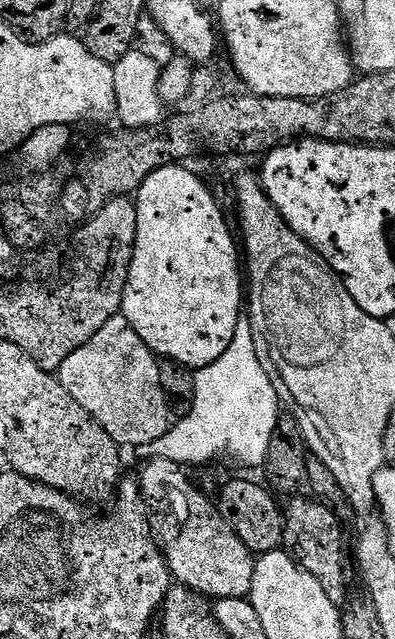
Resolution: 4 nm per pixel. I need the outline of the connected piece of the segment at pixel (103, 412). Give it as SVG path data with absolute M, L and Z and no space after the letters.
M120 313L105 321L101 330L93 333L93 337L85 341L77 353L69 353L69 357L65 357L57 378L61 385L65 385L69 397L73 397L73 401L77 401L77 405L81 405L81 409L85 409L85 413L89 413L89 417L93 417L120 448L145 449L153 441L165 437L165 433L173 426L171 405L165 389L161 389L159 365L160 360L155 352L149 349L149 345L145 345L145 341L141 341L141 337L137 337L137 329L133 329L133 325L129 325L129 321Z

